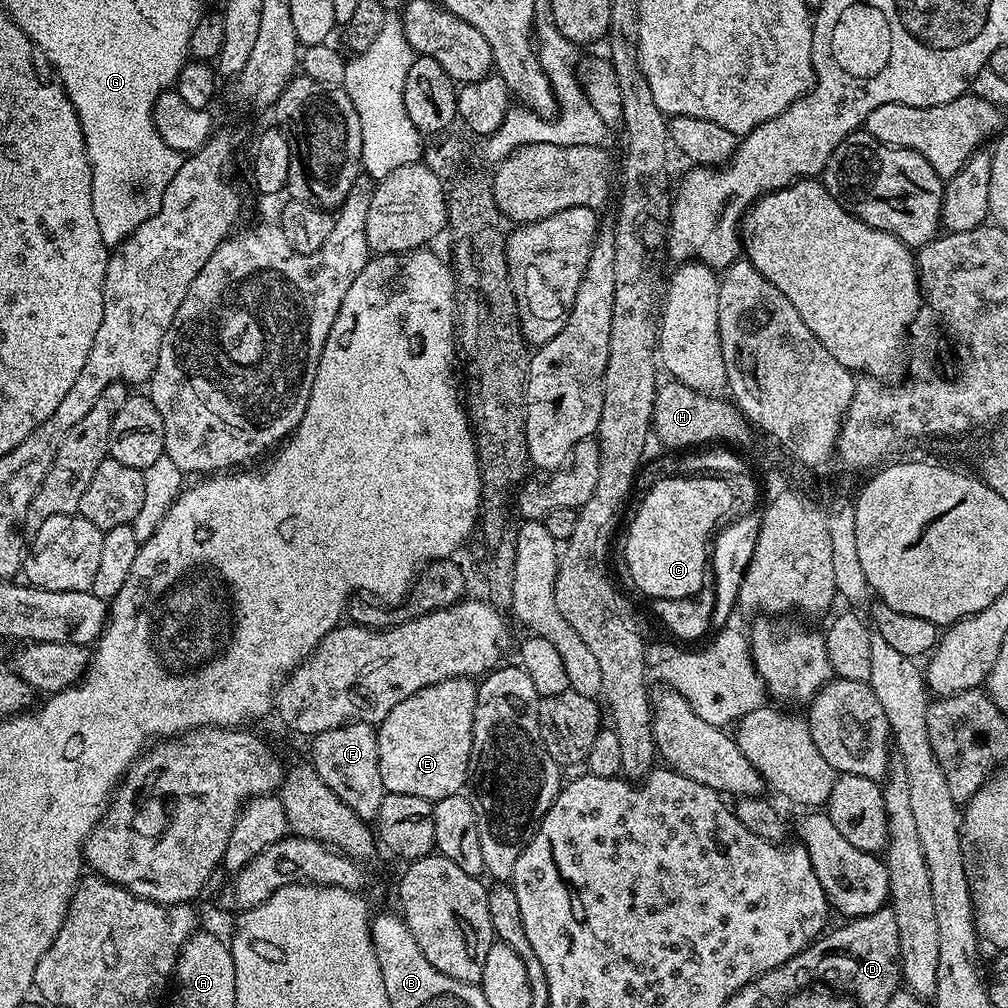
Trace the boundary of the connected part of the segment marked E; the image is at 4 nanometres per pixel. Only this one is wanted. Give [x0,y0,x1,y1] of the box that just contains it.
[376,676,477,802]

